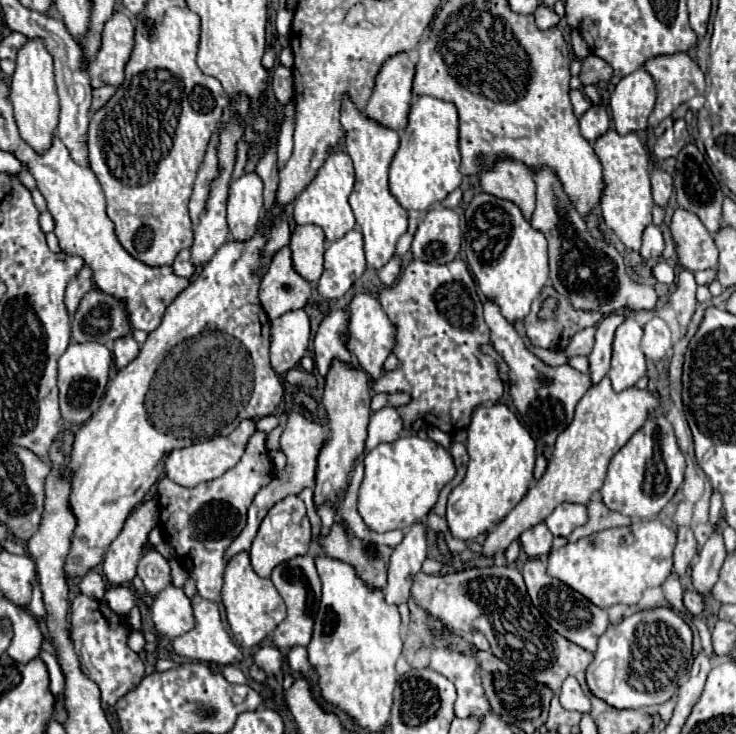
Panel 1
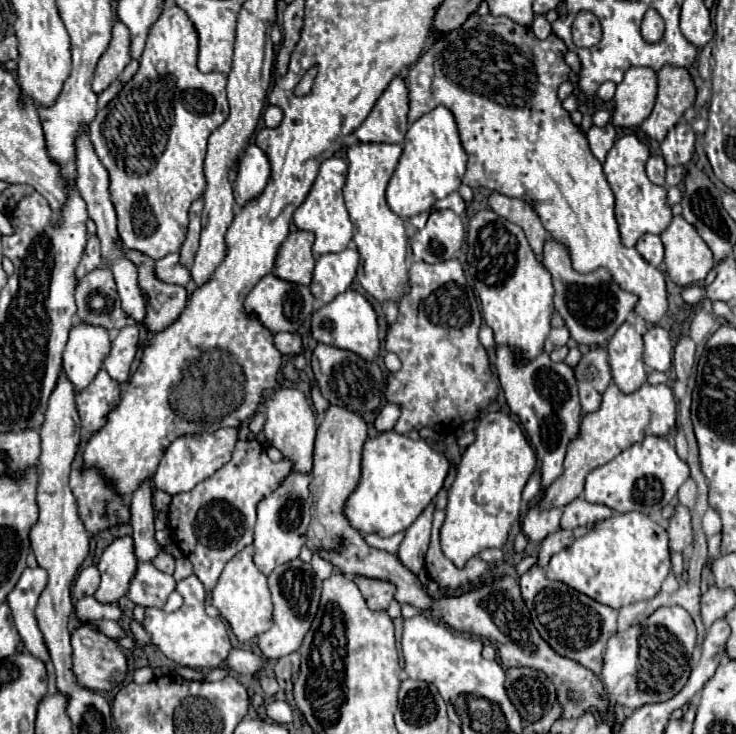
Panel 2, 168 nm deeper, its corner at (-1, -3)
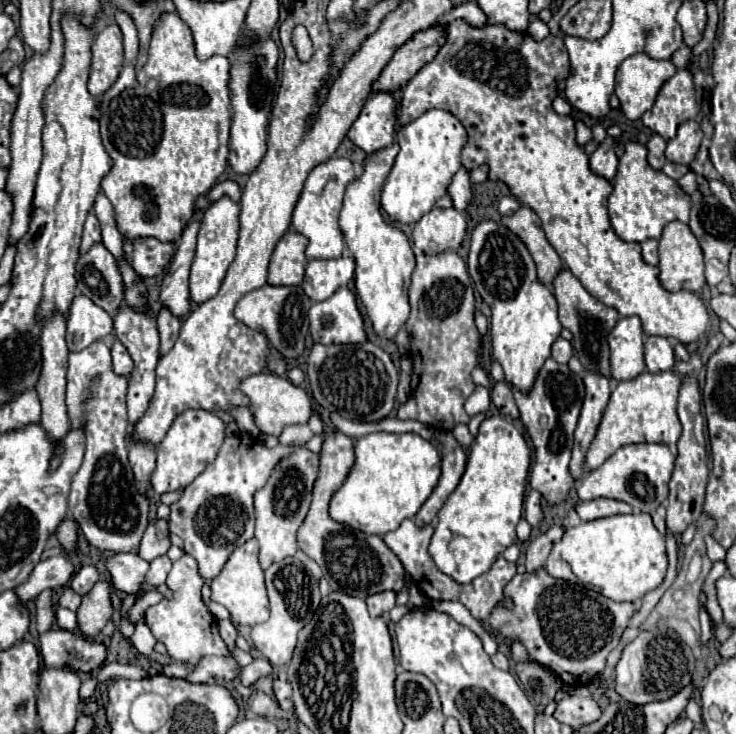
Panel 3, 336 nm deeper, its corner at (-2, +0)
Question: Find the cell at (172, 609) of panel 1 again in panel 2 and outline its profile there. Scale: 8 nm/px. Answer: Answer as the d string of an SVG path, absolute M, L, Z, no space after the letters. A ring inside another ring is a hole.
M137 563L137 571L129 583L127 597L143 607L163 607L169 593L175 589L175 579L151 563Z

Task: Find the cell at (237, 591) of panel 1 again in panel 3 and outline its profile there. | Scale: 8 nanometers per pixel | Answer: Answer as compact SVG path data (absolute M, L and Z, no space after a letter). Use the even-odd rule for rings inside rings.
M252 538L246 544L238 546L226 566L222 568L222 572L212 580L212 600L222 604L230 616L232 622L238 626L254 626L254 624L262 624L268 620L270 616L270 604L268 604L268 596L266 596L266 586L264 586L264 570L258 564L258 542Z

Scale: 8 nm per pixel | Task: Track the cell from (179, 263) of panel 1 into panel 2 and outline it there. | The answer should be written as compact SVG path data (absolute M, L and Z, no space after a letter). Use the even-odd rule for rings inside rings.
M167 253L161 259L155 259L155 277L163 283L175 283L175 285L187 285L189 283L189 271L181 267L179 253Z

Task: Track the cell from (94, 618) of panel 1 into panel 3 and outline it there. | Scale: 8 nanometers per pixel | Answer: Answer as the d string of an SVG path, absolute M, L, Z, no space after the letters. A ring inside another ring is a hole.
M48 630L40 636L40 654L48 668L74 668L80 674L100 668L106 660L106 646L68 630Z

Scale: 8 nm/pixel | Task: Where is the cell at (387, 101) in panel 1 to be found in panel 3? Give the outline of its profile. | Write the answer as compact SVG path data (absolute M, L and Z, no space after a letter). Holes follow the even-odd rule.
M386 92L370 96L358 120L348 130L348 138L366 154L390 146L394 142L394 134L396 134L396 98L386 96Z

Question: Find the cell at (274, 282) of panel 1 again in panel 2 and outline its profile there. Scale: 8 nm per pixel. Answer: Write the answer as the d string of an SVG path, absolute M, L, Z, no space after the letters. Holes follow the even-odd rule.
M273 273L265 275L255 289L247 295L245 299L245 313L247 315L257 315L255 319L261 321L261 325L265 325L271 333L279 333L279 331L287 331L287 333L297 333L297 329L305 323L305 319L311 315L313 311L313 295L309 291L309 287L303 285L295 285L295 283L287 283L277 279Z

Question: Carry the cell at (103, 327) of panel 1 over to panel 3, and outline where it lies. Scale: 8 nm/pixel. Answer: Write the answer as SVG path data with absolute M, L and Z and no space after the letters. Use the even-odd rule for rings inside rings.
M94 244L90 252L82 254L76 264L78 292L112 314L124 300L122 276L114 256L104 244Z

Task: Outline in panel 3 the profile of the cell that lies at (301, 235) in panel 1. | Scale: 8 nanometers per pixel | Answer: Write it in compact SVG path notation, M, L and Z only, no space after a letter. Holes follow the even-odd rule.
M286 232L280 242L276 244L272 258L270 258L270 270L268 270L268 282L274 286L298 286L304 280L306 270L306 236L300 232Z

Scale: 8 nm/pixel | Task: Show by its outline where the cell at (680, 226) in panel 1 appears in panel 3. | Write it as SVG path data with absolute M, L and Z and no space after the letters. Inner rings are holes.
M670 222L666 224L662 238L660 238L660 282L664 288L668 290L688 290L688 292L698 292L700 288L704 288L706 280L704 280L704 256L702 256L702 248L696 240L696 236L690 232L688 224L684 222Z

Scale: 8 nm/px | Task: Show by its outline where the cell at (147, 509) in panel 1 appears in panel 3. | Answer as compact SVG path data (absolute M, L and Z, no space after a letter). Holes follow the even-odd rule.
M110 578L98 580L98 584L82 598L82 604L78 608L78 628L84 636L96 638L104 624L112 618L112 584Z

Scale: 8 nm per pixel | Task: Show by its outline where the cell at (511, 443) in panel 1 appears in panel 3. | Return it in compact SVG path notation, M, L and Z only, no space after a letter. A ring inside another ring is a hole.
M496 414L496 416L486 418L480 424L480 432L468 452L466 470L464 470L456 490L448 496L442 510L438 512L438 526L434 530L432 542L430 542L430 554L436 562L436 566L444 574L452 576L460 584L468 584L476 576L488 572L492 562L496 560L496 556L516 540L516 524L522 516L530 462L532 462L532 452L524 440L524 436L512 422L508 422L504 416Z

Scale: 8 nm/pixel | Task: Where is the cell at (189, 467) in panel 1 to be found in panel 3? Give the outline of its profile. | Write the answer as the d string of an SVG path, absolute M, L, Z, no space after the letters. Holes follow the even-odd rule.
M186 410L180 414L166 438L160 444L160 450L156 450L158 460L156 460L156 470L152 474L152 490L156 494L166 494L174 492L180 488L186 488L198 474L204 472L204 468L214 462L214 456L218 456L218 448L222 446L222 440L226 438L226 424L212 412L206 410Z

